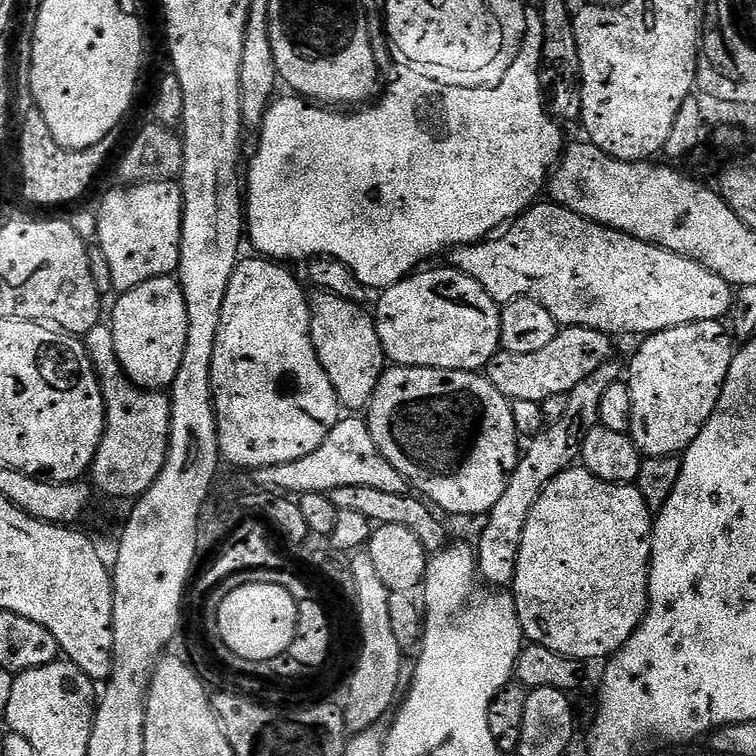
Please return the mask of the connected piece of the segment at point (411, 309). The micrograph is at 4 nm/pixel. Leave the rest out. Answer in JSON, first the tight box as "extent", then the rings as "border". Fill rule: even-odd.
{"extent":[374,278,498,372],"border":[[[409,278],[407,280],[401,280],[400,283],[396,284],[395,287],[387,289],[383,293],[384,296],[380,300],[380,305],[377,306],[376,312],[374,311],[374,319],[376,321],[376,330],[382,330],[382,334],[378,334],[378,338],[382,342],[384,347],[385,357],[393,365],[399,366],[401,368],[433,368],[433,366],[452,366],[452,372],[454,372],[454,366],[456,366],[456,356],[470,356],[470,354],[486,354],[486,312],[494,310],[498,307],[495,300],[491,300],[486,294],[483,287],[480,284],[477,284],[474,280],[470,278],[464,278],[464,281],[452,280],[448,284],[449,292],[443,296],[440,293],[440,288],[436,284],[419,284],[416,281],[416,278]],[[396,318],[398,322],[396,324],[402,324],[402,334],[392,334],[392,328],[388,328],[390,320]]]}

